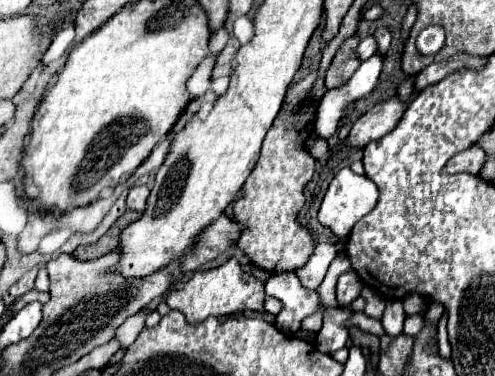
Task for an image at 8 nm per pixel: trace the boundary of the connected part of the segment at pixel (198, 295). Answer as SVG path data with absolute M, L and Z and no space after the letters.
M231 257L227 263L223 263L217 269L193 273L193 277L183 285L183 289L173 289L167 295L165 303L171 309L181 311L187 317L187 323L195 325L195 323L201 323L203 319L207 319L209 315L221 317L221 315L231 315L231 313L239 313L239 311L245 311L245 309L263 311L265 289L263 289L261 281L243 273L237 259Z

